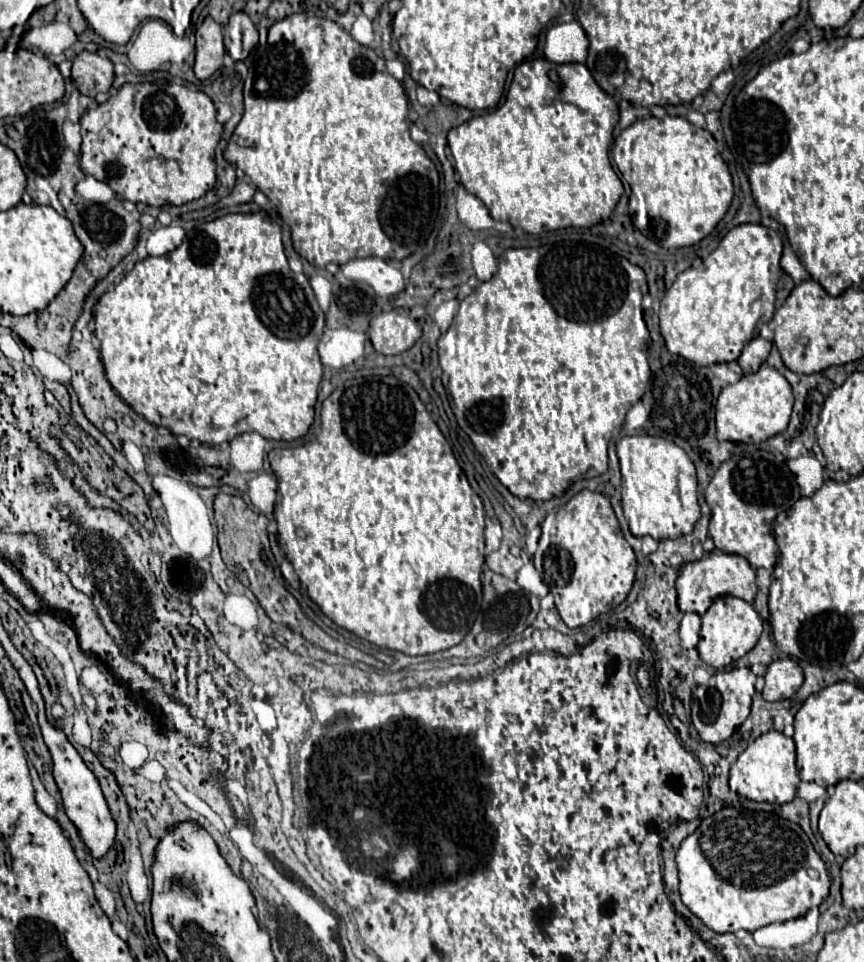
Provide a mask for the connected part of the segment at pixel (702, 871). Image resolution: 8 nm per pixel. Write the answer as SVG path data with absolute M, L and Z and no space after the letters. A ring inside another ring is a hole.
M725 807L721 811L717 811L715 815L707 817L701 821L701 825L695 829L695 833L691 833L679 847L677 851L677 867L679 867L679 891L681 891L681 899L683 903L691 909L693 915L697 915L709 929L713 929L715 933L729 933L729 931L737 931L737 929L745 929L749 933L757 931L759 927L765 927L769 923L777 923L777 921L789 921L795 917L805 915L811 907L819 907L823 903L823 899L829 895L829 875L827 875L827 867L823 863L823 859L817 855L817 851L813 849L809 837L805 835L805 831L801 827L797 827L797 823L781 819L775 813L767 813L767 811L751 811L745 807Z

